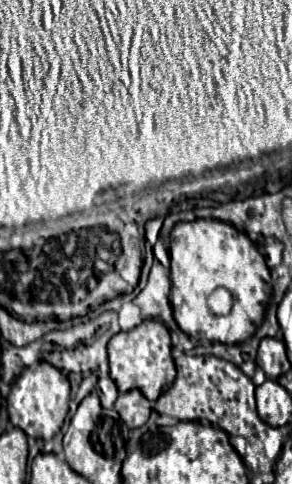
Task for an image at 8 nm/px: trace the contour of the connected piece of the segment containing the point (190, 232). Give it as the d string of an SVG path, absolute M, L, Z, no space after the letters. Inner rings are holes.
M216 219L176 223L170 233L170 281L170 303L178 327L192 339L220 341L226 345L242 343L256 333L273 291L271 273L260 249L246 233ZM218 287L226 287L232 293L234 303L228 315L208 311L208 295Z

